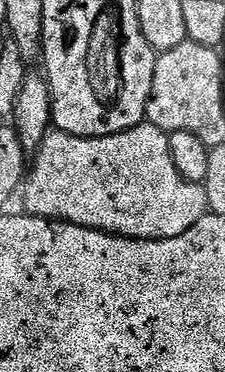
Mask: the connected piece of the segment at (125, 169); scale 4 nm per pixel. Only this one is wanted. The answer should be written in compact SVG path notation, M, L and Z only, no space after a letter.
M150 123L104 137L74 137L58 131L48 132L47 138L34 150L21 189L21 201L22 197L23 205L27 208L24 210L30 216L68 221L71 225L146 241L177 239L177 235L185 235L189 227L193 227L209 212L206 188L185 179L181 171L177 171L169 151L169 134Z

